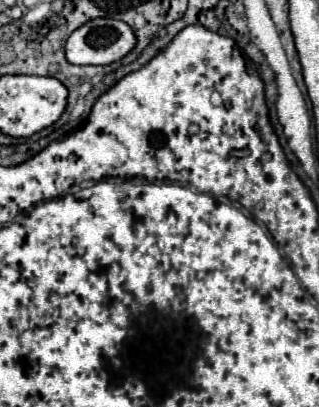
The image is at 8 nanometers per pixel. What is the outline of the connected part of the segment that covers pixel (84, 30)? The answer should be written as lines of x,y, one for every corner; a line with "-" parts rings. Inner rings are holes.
95,18
77,28
67,40
71,64
111,64
127,56
137,44
129,24
111,18

